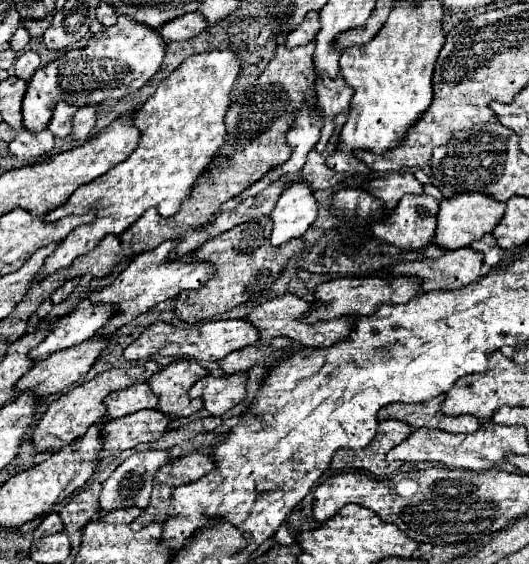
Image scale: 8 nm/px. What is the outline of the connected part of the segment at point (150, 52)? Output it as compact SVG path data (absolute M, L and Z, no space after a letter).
M118 17L118 23L114 27L106 27L94 33L88 39L86 47L68 49L64 57L36 69L28 81L28 89L22 101L24 127L32 131L46 129L52 117L52 109L58 101L66 101L78 107L98 107L104 101L120 101L132 91L142 89L154 77L154 69L160 69L164 47L166 43L154 29L140 25L130 17Z

